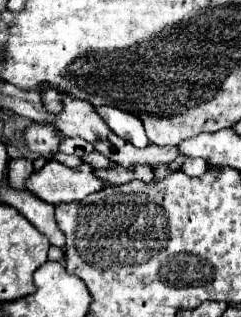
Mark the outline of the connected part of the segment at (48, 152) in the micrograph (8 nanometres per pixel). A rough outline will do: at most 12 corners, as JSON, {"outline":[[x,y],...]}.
{"outline":[[31,122],[23,140],[31,152],[53,160],[63,134],[57,126]]}

